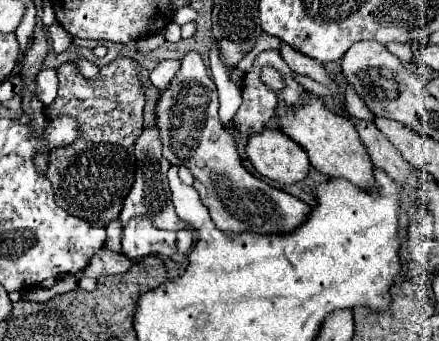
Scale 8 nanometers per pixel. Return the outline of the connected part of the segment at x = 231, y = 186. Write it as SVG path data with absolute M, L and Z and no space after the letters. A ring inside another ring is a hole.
M186 51L180 59L180 71L172 77L172 83L160 93L156 105L154 105L154 123L158 127L160 139L162 139L162 151L164 157L176 165L176 167L188 167L190 173L194 175L194 189L198 191L202 203L208 207L214 223L224 231L224 233L242 233L242 231L252 231L252 233L286 233L296 229L304 217L308 215L310 207L300 201L294 195L288 195L280 189L270 187L268 183L260 181L254 177L242 163L236 139L232 135L232 127L224 125L218 115L218 91L214 81L208 77L204 59L196 51Z

